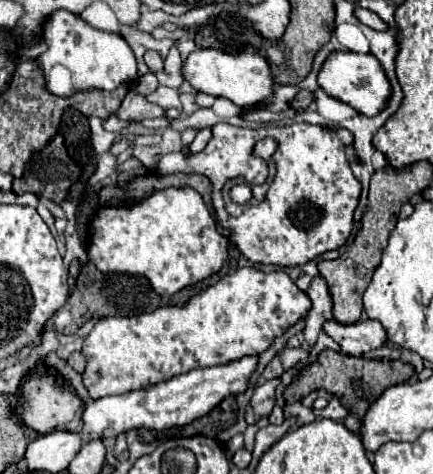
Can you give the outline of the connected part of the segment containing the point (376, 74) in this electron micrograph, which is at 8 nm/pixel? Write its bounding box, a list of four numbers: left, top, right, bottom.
[318,51,392,117]

